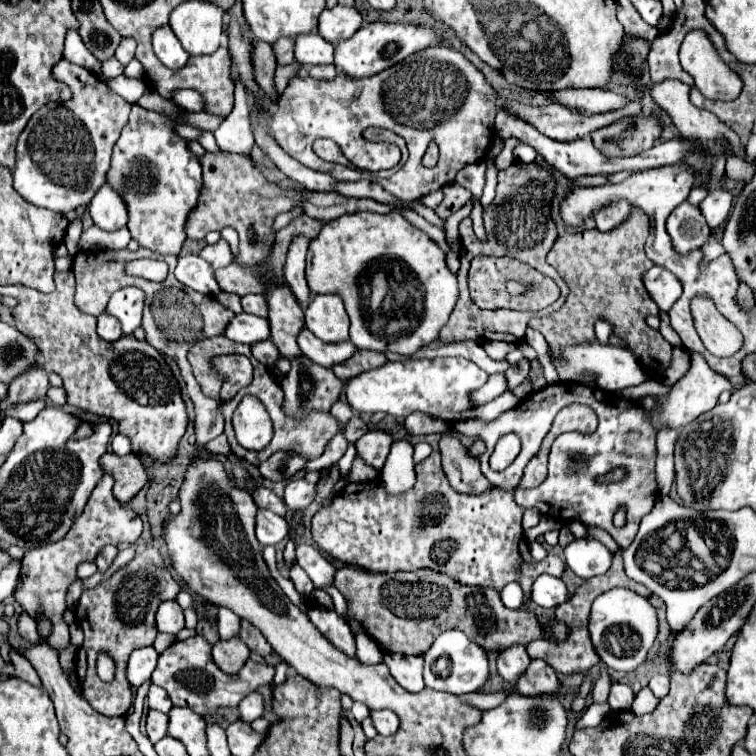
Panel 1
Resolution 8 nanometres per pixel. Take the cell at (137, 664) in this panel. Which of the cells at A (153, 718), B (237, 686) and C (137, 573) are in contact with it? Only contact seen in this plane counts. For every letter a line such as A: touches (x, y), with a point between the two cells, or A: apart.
A: apart
B: touches (155, 666)
C: touches (127, 663)

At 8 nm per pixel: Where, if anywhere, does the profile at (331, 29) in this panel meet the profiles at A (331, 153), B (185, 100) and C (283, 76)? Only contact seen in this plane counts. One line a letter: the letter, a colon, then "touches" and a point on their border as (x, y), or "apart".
A: apart
B: apart
C: apart

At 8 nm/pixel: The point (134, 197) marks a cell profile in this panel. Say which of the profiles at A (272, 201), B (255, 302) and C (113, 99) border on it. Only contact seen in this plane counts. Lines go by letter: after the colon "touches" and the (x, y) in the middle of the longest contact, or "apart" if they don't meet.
A: touches (198, 198)
B: apart
C: touches (117, 139)

